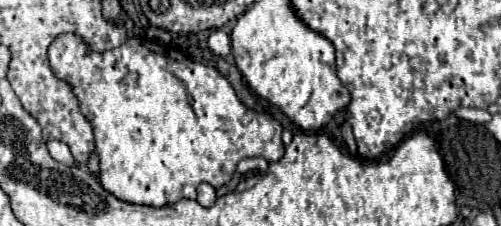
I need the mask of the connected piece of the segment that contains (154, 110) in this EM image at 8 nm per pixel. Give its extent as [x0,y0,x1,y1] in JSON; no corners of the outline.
[48,33,284,207]

